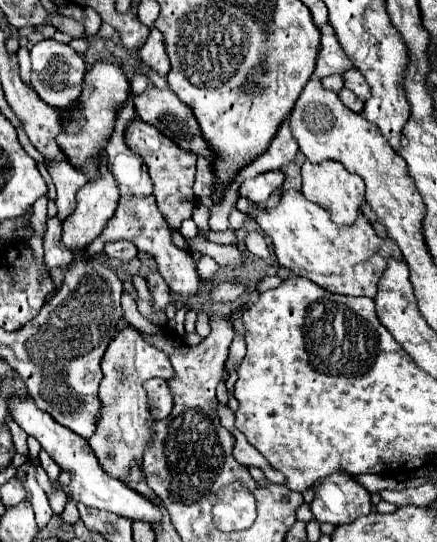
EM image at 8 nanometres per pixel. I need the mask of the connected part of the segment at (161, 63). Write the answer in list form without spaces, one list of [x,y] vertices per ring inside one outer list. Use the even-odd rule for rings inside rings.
[[[152,28],[146,44],[138,50],[138,58],[140,58],[142,64],[146,64],[152,70],[156,70],[158,76],[166,76],[168,74],[170,64],[168,64],[166,52],[164,52],[164,40],[162,40],[162,34],[156,28]]]

